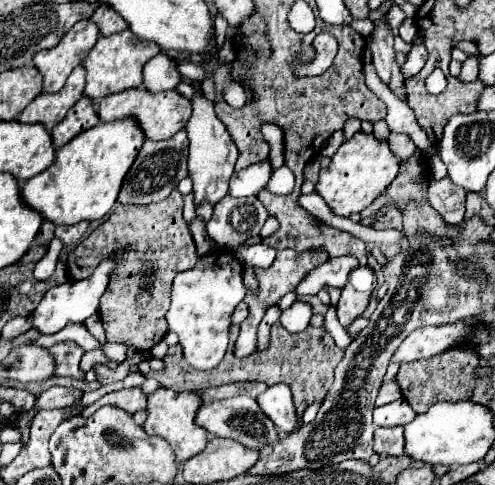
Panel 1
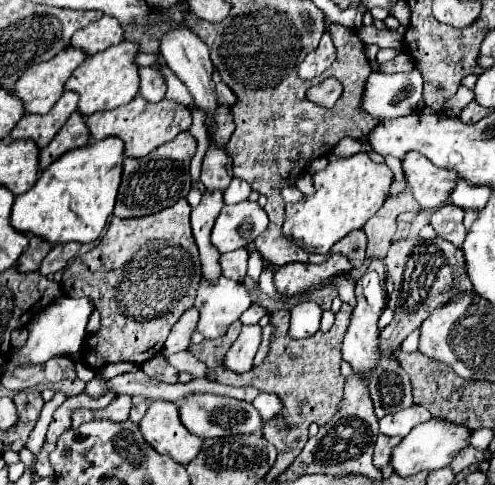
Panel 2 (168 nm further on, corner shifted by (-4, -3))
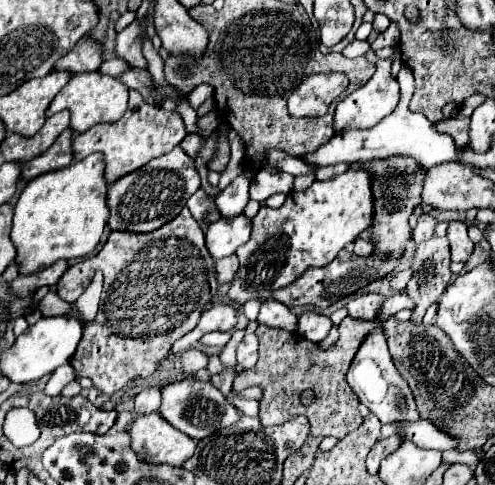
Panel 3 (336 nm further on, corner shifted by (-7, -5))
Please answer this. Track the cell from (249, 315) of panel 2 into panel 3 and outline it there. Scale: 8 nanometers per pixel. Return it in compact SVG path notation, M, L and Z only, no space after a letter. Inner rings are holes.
M265 300L261 310L259 310L259 316L257 316L257 322L259 324L265 324L265 326L273 326L273 328L285 328L285 330L291 330L295 332L295 314L283 306L281 302L275 302L275 300Z

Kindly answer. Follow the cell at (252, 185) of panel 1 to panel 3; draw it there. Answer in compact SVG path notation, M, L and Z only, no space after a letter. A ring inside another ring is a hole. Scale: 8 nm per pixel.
M245 174L237 176L219 196L217 196L217 210L225 218L233 218L235 214L241 214L243 208L249 202L249 180Z

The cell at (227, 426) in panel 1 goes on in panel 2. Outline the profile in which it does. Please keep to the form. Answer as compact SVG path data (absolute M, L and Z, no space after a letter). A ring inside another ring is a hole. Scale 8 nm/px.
M192 394L178 402L178 412L182 424L198 438L234 436L234 434L262 434L262 418L250 402L240 402L234 398L224 398L216 394Z

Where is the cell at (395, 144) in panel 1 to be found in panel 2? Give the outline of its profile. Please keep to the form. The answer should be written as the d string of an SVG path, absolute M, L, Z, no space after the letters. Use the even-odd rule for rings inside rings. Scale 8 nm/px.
M408 152L402 166L408 186L424 210L442 208L450 200L460 178L458 172L452 172L450 168L436 168L420 152Z

